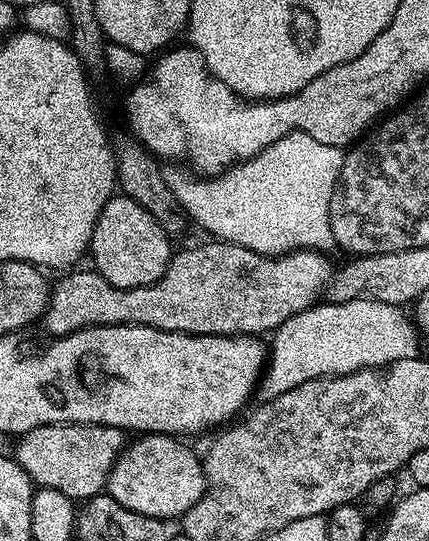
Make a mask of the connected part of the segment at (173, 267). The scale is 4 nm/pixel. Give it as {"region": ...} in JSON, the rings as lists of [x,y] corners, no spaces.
{"region":[[[208,240],[208,245],[183,249],[174,254],[167,265],[167,273],[155,285],[118,289],[94,271],[71,271],[51,291],[45,322],[52,338],[63,337],[90,325],[148,325],[170,333],[194,333],[196,337],[242,337],[264,335],[279,329],[289,319],[310,309],[326,294],[333,278],[333,268],[326,252],[318,249],[295,249],[279,256],[267,256],[235,245],[233,242]]]}

